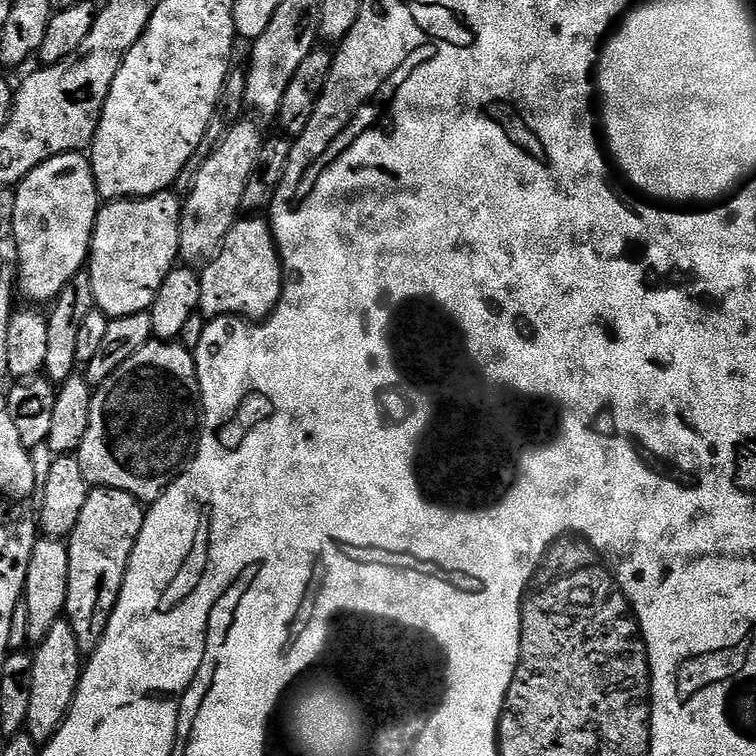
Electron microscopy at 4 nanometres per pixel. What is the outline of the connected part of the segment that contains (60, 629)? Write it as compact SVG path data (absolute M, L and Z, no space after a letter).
M61 618L54 622L50 634L46 634L44 641L35 645L32 662L33 674L29 690L26 732L33 741L47 742L56 735L56 731L63 724L64 717L68 715L68 709L72 706L72 700L76 697L76 688L80 685L82 653L67 619Z

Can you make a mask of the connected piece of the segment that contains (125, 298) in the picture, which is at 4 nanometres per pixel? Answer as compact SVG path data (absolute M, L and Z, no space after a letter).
M169 190L153 196L142 196L138 200L114 200L105 203L97 212L86 271L92 283L95 307L105 316L117 320L151 309L156 291L162 286L166 274L172 271L180 255L181 207L181 197L175 191Z

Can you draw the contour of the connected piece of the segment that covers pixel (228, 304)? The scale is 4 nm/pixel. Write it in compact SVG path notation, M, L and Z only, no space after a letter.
M256 214L237 219L230 234L226 234L216 257L203 265L199 273L198 312L201 317L239 316L241 320L249 322L263 322L278 306L286 273L284 265L280 263L276 240L272 237L271 223L267 219L260 219L264 218Z

